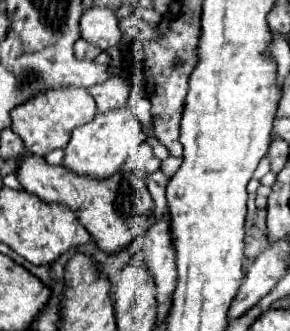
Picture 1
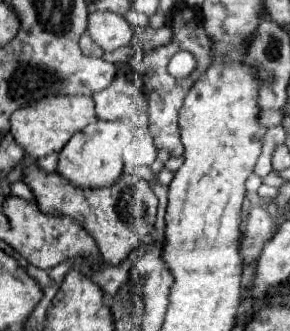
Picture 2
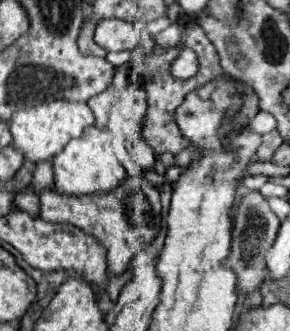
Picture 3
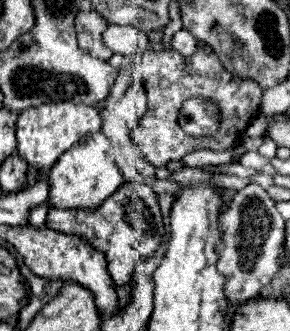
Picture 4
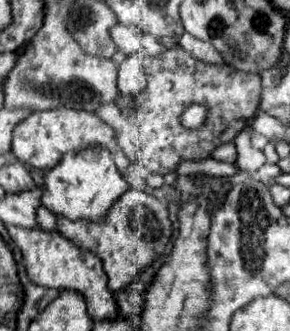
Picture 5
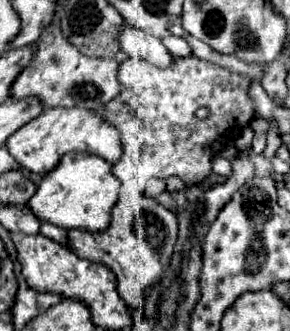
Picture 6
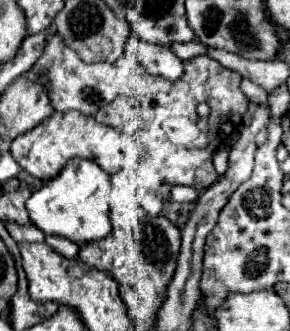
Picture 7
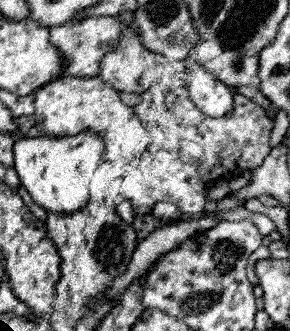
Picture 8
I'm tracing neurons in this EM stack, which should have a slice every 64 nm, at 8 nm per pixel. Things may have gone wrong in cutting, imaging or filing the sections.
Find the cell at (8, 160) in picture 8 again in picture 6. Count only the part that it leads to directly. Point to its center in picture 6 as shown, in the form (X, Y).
(12, 189)

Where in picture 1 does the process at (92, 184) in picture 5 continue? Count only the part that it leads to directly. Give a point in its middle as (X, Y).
(98, 150)

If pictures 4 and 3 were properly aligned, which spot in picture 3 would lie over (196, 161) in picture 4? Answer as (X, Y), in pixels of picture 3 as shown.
(197, 158)

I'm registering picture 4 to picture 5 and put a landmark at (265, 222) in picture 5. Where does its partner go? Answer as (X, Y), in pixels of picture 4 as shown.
(267, 223)

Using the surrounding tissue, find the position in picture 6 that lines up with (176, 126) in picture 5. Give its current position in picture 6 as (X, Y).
(178, 127)

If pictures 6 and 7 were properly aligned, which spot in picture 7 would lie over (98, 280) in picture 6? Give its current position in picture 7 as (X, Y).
(94, 281)

